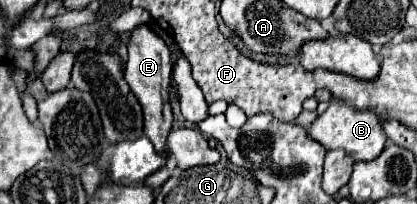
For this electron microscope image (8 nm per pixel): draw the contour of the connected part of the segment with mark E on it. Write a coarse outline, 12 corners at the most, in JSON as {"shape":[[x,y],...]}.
{"shape":[[148,26],[126,44],[124,78],[144,134],[164,150],[172,130],[170,50]]}

